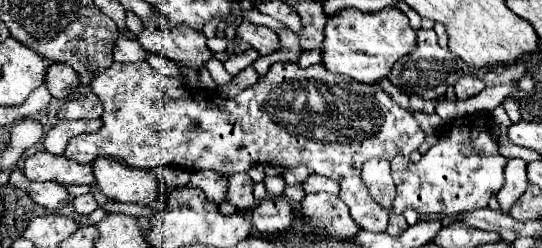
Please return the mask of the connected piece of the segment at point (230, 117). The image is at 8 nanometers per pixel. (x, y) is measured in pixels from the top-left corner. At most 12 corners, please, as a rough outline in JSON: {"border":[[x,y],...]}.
{"border":[[148,62],[96,70],[104,126],[66,158],[308,166],[362,230],[364,160],[424,132],[380,86],[276,62],[234,98]]}

